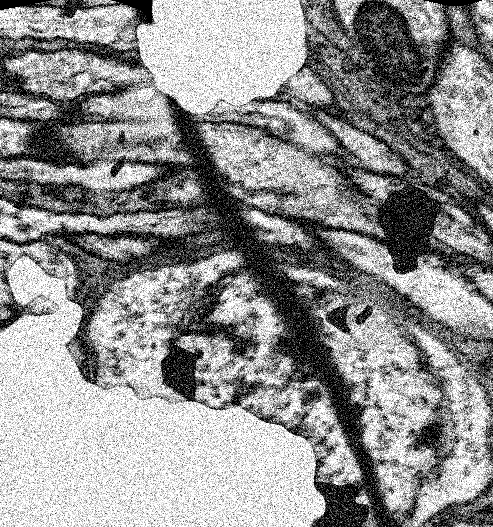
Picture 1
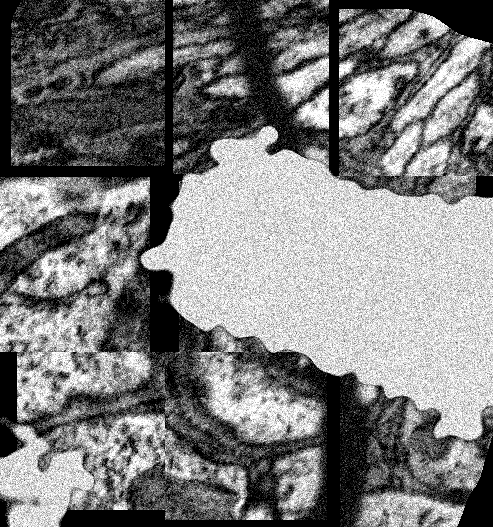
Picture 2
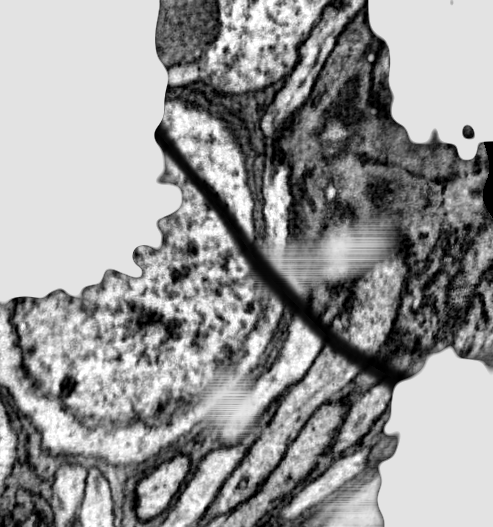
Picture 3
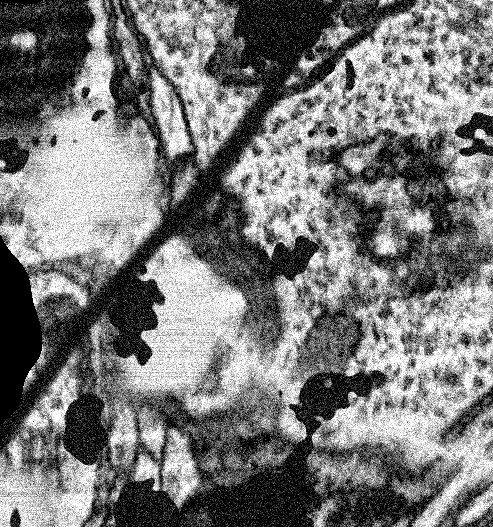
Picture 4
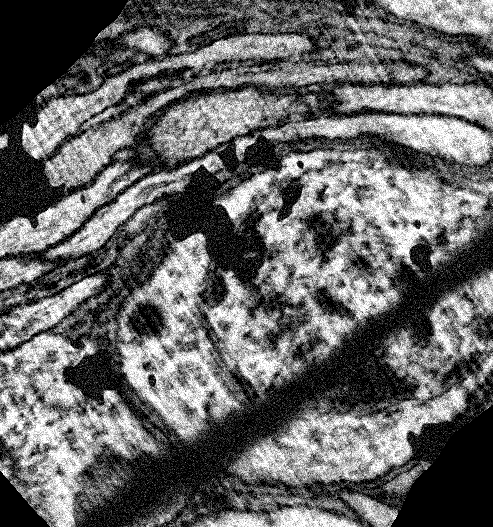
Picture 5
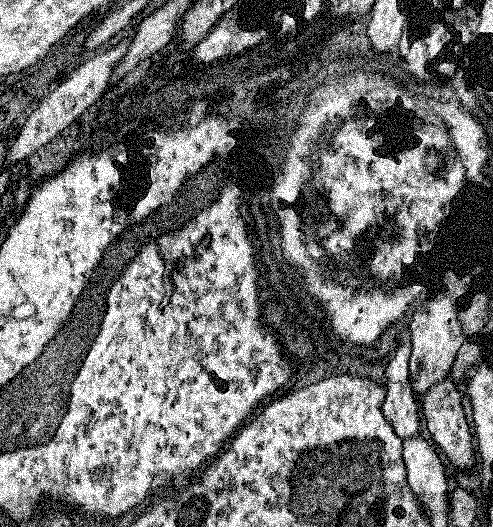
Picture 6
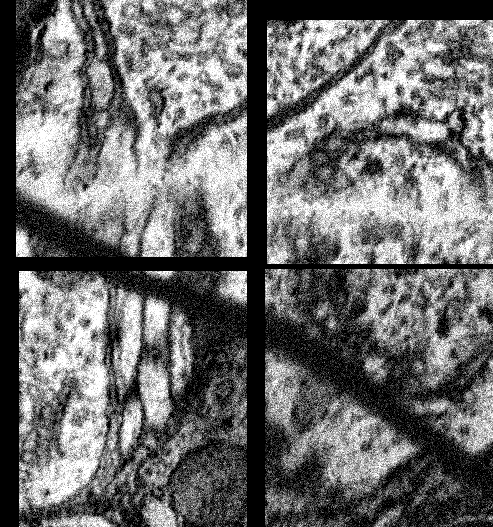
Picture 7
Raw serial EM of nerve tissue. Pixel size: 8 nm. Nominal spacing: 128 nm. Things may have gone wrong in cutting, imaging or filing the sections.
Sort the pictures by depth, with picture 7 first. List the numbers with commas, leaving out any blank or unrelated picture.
7, 4, 6, 2, 3, 1, 5

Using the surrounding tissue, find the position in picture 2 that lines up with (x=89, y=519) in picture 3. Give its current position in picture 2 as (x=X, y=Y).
(x=436, y=106)

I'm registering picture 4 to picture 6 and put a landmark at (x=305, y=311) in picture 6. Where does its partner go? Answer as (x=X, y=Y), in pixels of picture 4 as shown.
(x=233, y=197)

